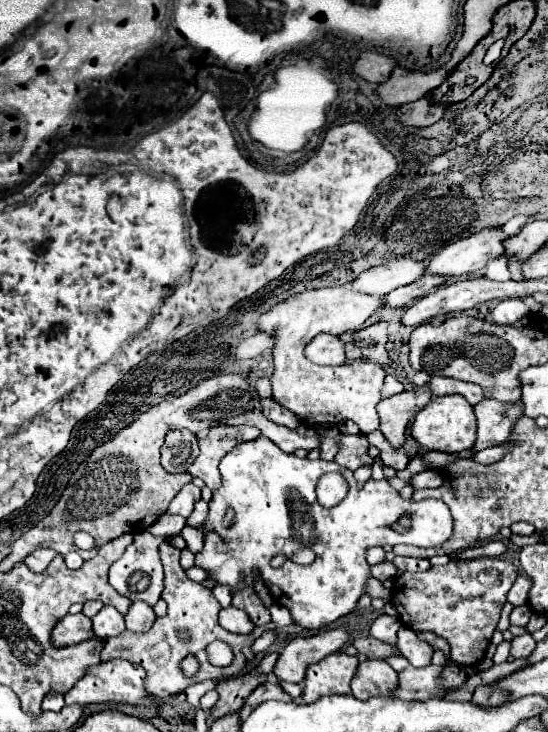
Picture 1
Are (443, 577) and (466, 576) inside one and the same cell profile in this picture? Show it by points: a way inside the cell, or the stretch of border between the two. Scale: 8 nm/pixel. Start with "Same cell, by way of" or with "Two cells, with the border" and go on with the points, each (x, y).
Same cell, by way of (465, 587)

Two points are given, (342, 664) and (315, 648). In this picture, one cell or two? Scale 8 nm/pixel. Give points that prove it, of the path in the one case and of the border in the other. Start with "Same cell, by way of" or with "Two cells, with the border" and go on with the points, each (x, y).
Two cells, with the border (303, 684), (307, 668), (310, 665), (318, 663), (318, 661), (321, 661), (322, 659), (324, 659), (324, 657), (327, 657), (332, 653), (342, 651)

